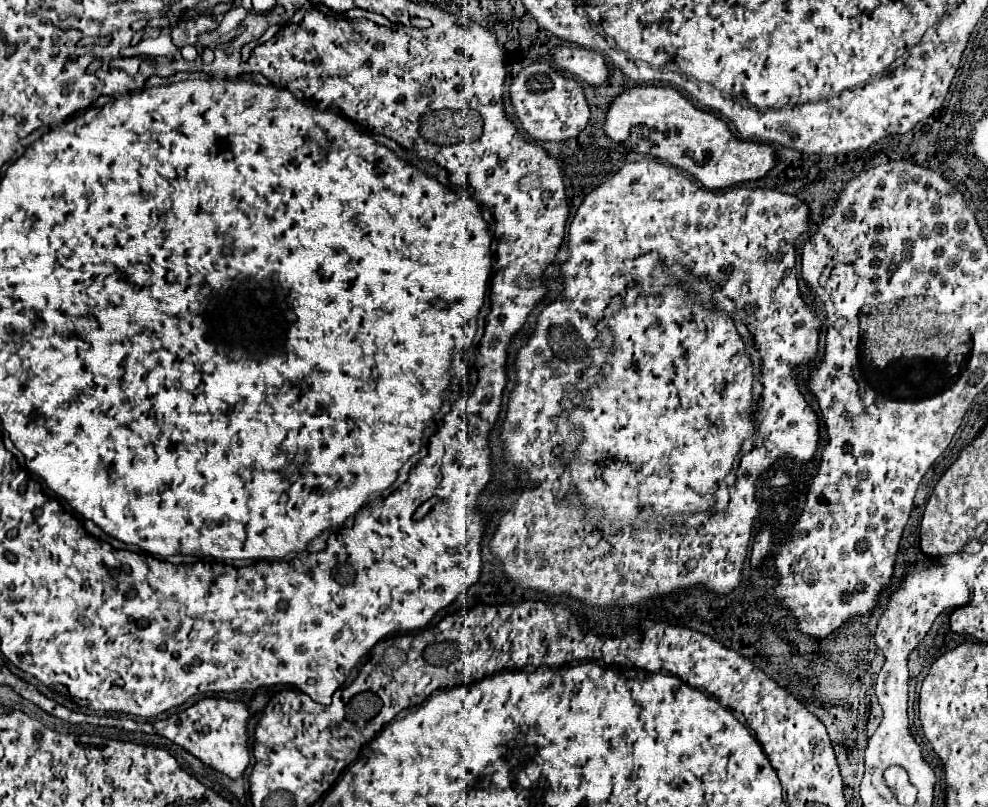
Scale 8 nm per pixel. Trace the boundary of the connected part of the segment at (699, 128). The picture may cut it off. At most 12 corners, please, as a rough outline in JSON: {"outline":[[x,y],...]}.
{"outline":[[637,86],[605,132],[707,190],[759,180],[773,146],[735,138],[669,86]]}

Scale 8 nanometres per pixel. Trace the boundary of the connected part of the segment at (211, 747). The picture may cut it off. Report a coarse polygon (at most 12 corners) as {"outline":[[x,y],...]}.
{"outline":[[203,698],[159,734],[229,778],[249,766],[245,704]]}

